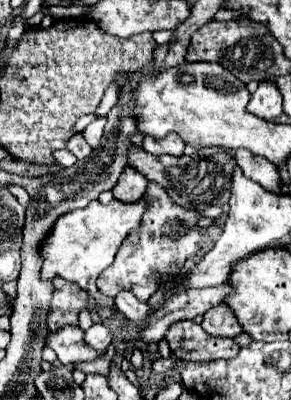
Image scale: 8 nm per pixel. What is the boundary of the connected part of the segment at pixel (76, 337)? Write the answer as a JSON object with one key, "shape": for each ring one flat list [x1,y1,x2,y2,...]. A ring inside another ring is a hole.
{"shape":[[64,325,60,327,60,331,48,335,46,347,50,347,56,353,62,365,78,363,78,361,94,361,96,357,100,357,100,355,92,355,92,351,84,347,82,337,84,337,84,331,80,327]]}

